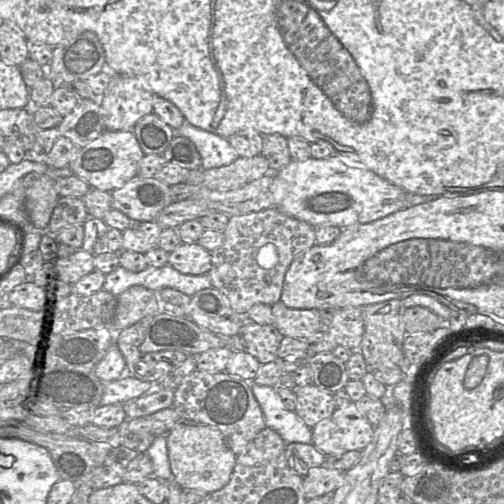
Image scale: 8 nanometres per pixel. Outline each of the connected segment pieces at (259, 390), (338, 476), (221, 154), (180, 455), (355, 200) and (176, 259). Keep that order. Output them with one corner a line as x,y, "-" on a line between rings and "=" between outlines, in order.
250,384
267,427
276,431
286,444
312,444
311,428
295,412
285,408
276,388
=
324,466
310,468
308,474
302,477
303,493
306,500
333,494
344,484
344,474
345,472
338,469
=
186,119
176,131
195,144
202,158
202,170
226,166
240,157
226,138
195,127
=
179,422
166,435
170,469
182,490
200,490
205,494
220,490
230,480
236,457
215,427
=
340,155
291,161
276,174
288,184
288,193
279,209
314,227
330,225
345,228
369,223
406,208
406,191
=
183,243
169,253
169,265
187,275
208,274
212,268
212,255
199,243

